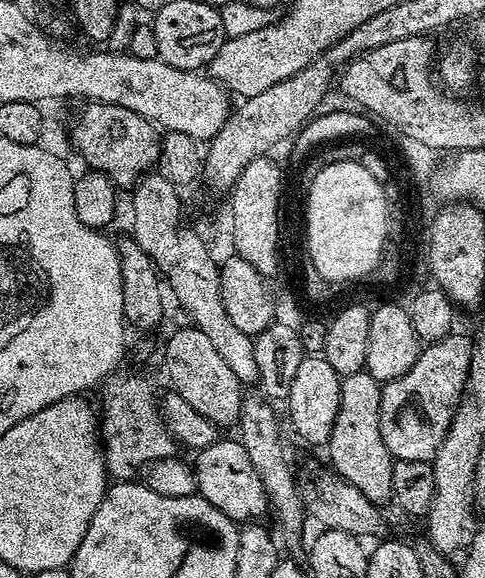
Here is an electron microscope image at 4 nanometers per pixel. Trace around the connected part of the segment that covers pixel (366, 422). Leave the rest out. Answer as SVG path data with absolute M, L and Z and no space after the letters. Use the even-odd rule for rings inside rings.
M366 371L346 375L340 382L340 398L338 399L338 415L334 419L334 431L330 431L330 439L326 452L332 462L331 468L340 477L358 487L366 499L370 499L378 507L392 501L392 488L390 487L390 471L393 457L382 443L380 430L380 408L382 407L382 385Z

